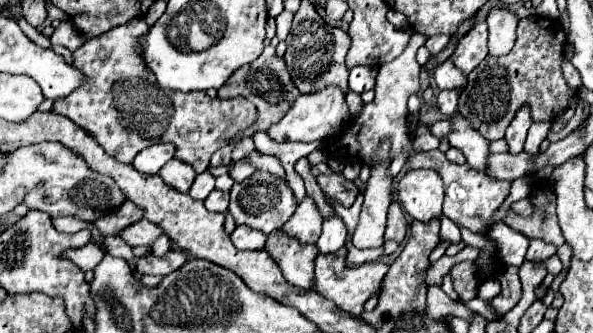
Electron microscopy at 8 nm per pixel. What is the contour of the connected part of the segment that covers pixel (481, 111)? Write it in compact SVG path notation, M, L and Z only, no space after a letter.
M543 16L521 18L517 26L517 42L507 56L493 58L487 56L467 78L467 86L459 98L459 112L471 122L475 130L481 132L487 140L499 140L505 134L513 114L519 106L529 104L533 120L551 122L557 118L569 104L575 92L567 86L561 60L567 34L559 20L549 20Z

